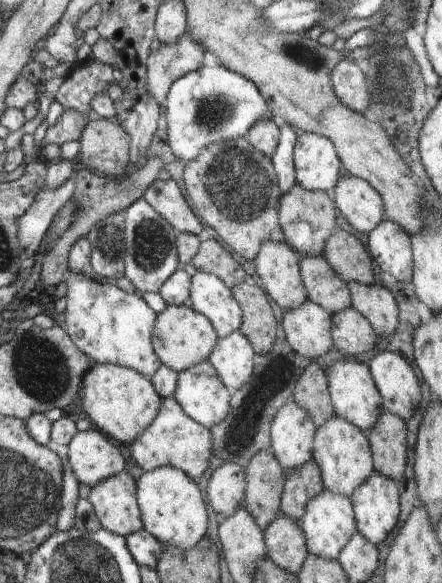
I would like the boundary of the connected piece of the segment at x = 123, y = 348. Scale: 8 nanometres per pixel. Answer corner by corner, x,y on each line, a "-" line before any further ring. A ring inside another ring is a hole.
68,272
64,329
75,346
93,363
132,368
149,380
162,365
154,352
151,336
156,313
138,294
129,294
109,282

